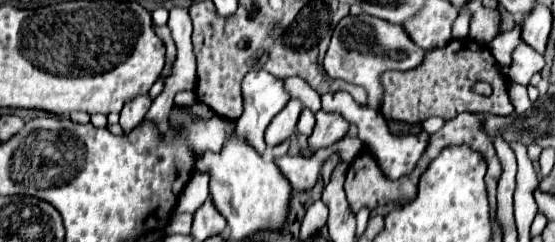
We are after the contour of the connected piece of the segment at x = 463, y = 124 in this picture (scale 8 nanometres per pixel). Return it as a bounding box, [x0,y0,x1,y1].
[423,113,503,209]

